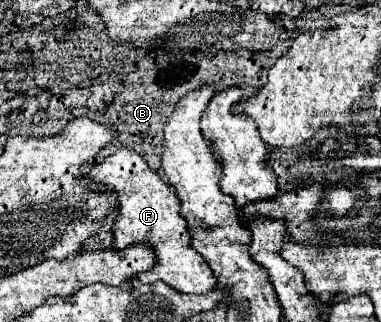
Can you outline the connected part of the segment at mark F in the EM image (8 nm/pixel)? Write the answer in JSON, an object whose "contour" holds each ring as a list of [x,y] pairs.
{"contour":[[[121,148],[107,156],[101,164],[95,164],[89,178],[107,184],[119,194],[119,216],[113,226],[115,248],[127,248],[131,244],[151,244],[155,250],[155,268],[137,274],[145,284],[163,280],[171,288],[185,294],[207,294],[217,286],[211,268],[205,264],[201,254],[191,248],[191,234],[185,218],[179,214],[179,198],[171,186],[167,186],[157,172],[153,172],[141,154],[129,148]]]}

